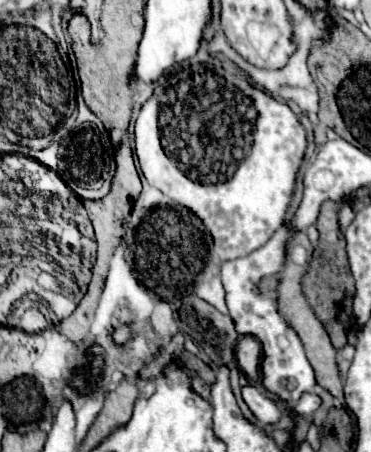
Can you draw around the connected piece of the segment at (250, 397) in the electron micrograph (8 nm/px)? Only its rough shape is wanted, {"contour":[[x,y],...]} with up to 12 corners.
{"contour":[[254,384],[242,386],[246,406],[262,424],[278,422],[280,408]]}

